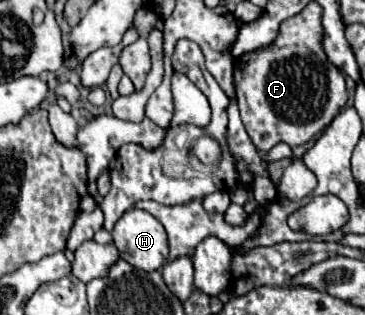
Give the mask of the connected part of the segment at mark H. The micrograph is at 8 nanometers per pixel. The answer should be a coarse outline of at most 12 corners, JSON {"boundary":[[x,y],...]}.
{"boundary":[[147,211],[115,223],[119,257],[151,273],[169,261],[165,227]]}

